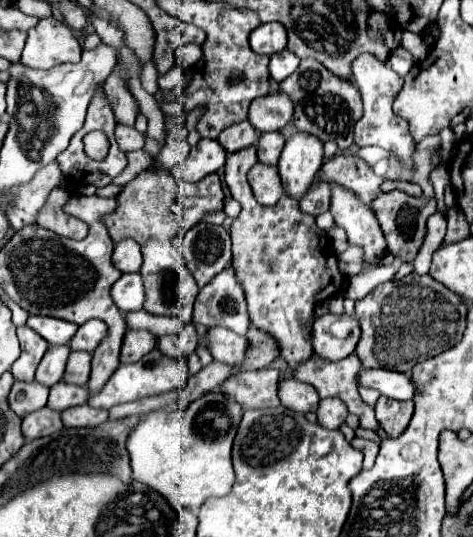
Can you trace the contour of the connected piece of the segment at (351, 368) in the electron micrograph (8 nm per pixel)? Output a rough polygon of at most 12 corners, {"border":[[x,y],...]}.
{"border":[[312,355],[292,369],[324,397],[338,397],[360,427],[380,429],[374,409],[354,385],[360,359]]}

